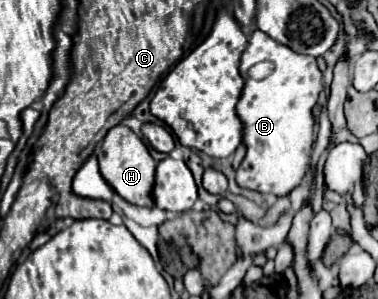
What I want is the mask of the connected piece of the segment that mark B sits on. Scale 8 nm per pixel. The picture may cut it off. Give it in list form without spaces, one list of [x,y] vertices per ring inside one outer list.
[[[262,31],[252,33],[242,53],[240,73],[247,77],[236,111],[244,123],[248,153],[236,169],[236,183],[260,193],[288,195],[308,171],[314,127],[312,107],[318,101],[322,73],[314,57],[300,55]]]

